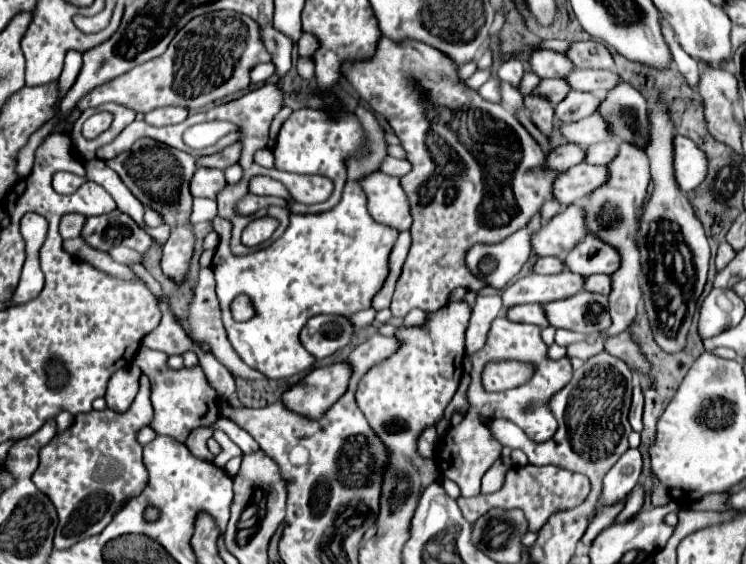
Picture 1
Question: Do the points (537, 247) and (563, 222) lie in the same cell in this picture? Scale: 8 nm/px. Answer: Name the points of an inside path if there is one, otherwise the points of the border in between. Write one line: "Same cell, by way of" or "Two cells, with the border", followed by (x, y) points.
Same cell, by way of (549, 232)

